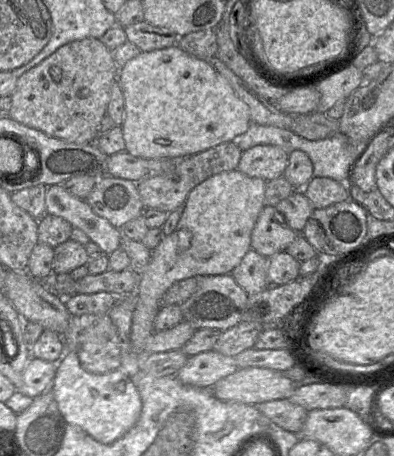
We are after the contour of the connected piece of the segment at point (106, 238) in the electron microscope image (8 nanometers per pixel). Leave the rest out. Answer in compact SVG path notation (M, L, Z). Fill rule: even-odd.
M50 185L45 196L45 214L56 215L68 221L73 228L82 230L97 244L105 255L121 245L121 230L98 216L86 200L70 194L63 185Z

